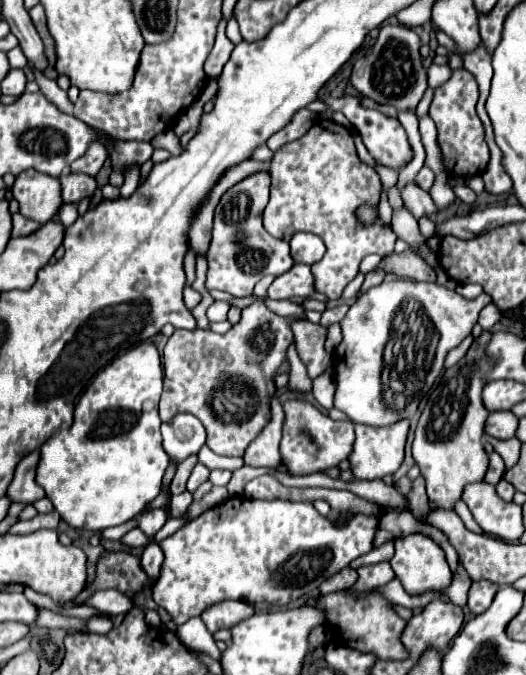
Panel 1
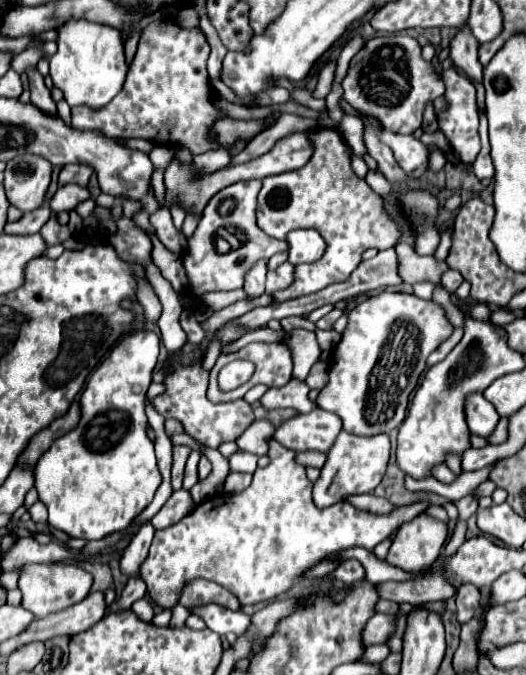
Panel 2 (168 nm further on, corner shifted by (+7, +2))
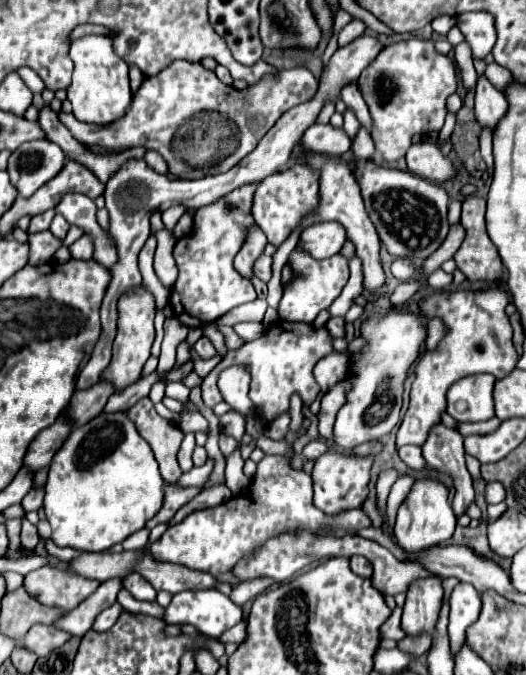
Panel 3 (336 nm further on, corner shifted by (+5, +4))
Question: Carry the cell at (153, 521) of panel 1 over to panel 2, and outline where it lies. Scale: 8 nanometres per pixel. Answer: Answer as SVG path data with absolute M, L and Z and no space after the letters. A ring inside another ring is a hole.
M147 521L141 525L141 529L137 531L137 535L131 539L129 547L123 551L123 559L121 559L121 571L129 577L139 575L139 565L141 561L145 561L147 553L149 553L149 545L153 539L153 525Z

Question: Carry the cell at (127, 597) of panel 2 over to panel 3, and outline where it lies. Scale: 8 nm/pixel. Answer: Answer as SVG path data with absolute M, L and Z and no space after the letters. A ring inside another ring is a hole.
M115 603L113 607L109 607L109 609L105 609L105 611L101 611L99 615L97 615L97 619L95 619L95 623L93 623L93 631L97 631L97 633L103 633L103 631L109 631L113 625L115 625L115 621L119 619L119 615L121 615L121 605L119 603Z

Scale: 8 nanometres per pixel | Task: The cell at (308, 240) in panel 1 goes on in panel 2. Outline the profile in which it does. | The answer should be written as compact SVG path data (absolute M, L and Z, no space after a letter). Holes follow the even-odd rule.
M297 229L287 235L289 263L315 263L325 251L323 237L313 229Z

